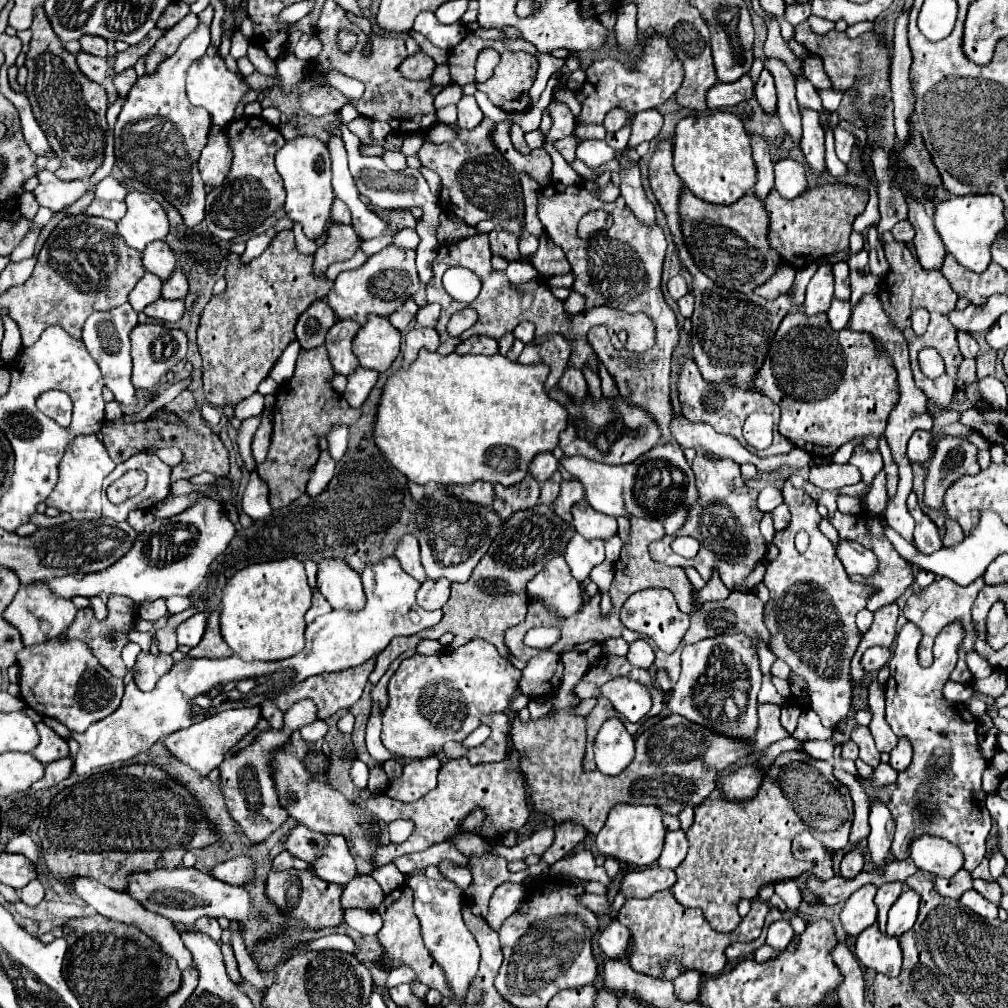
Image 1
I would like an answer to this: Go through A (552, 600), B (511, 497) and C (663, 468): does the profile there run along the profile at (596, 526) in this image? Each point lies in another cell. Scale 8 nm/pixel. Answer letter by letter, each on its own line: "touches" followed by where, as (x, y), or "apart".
A: apart
B: apart
C: touches (597, 510)

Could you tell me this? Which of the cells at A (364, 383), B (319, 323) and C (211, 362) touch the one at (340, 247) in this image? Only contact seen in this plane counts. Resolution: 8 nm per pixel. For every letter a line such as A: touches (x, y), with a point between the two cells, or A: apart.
A: apart
B: apart
C: touches (312, 270)

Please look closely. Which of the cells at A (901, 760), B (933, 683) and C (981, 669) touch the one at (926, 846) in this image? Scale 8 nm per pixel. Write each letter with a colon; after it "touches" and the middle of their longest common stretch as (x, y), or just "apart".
A: apart
B: touches (943, 839)
C: apart

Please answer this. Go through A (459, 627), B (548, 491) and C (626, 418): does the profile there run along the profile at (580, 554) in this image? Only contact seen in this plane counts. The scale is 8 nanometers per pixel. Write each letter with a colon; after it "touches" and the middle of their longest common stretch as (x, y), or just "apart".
A: touches (567, 543)
B: apart
C: apart

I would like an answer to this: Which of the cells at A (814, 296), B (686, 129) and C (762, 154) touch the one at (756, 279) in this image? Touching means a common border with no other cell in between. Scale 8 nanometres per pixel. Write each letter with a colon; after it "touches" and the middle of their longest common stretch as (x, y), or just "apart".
A: apart
B: touches (710, 201)
C: touches (756, 195)

